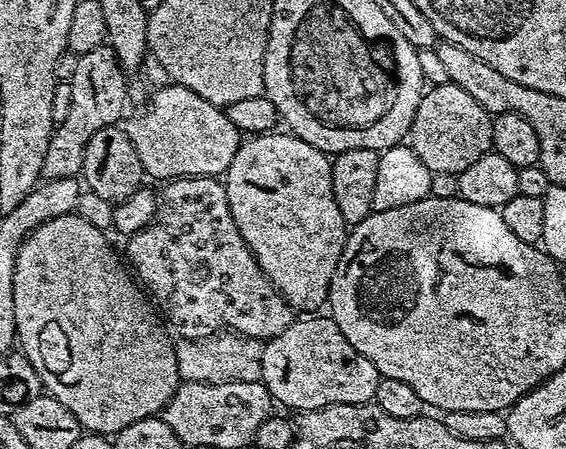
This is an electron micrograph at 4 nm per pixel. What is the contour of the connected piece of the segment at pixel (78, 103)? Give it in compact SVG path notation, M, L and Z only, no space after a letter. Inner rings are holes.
M106 44L93 48L91 52L85 52L74 59L75 67L71 70L71 95L67 98L67 111L63 118L58 119L57 125L51 132L49 140L49 152L45 152L43 161L43 178L75 178L83 169L85 160L85 144L93 140L93 135L101 132L101 128L109 128L116 125L123 114L123 105L127 102L127 84L125 73L119 66L118 60L110 47Z

